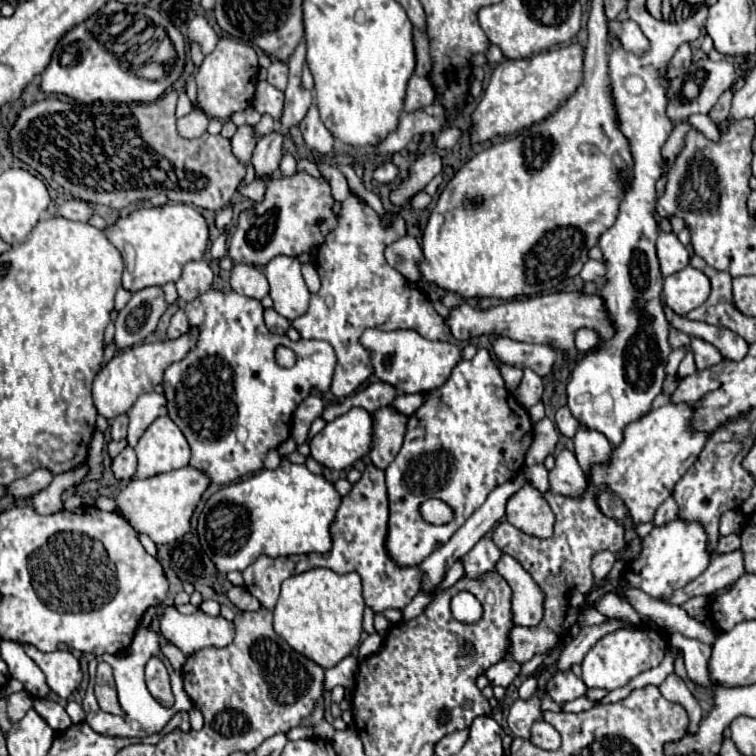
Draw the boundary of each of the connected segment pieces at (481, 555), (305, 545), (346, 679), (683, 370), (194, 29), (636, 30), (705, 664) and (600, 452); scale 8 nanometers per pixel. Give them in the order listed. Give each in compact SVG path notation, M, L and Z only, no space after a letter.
M483 536L461 558L465 576L469 576L471 580L481 580L487 572L497 572L497 560L501 560L501 556L503 556L501 548L497 548L497 544L493 544L489 536Z
M290 438L282 442L278 447L281 456L281 464L275 470L259 470L257 474L229 484L221 490L217 490L205 504L201 516L199 516L199 540L203 550L209 554L209 558L217 564L219 572L231 572L239 570L243 572L261 552L267 556L291 556L291 554L309 554L309 552L329 552L333 546L329 526L333 524L337 516L337 508L341 506L341 494L337 492L335 484L329 482L323 474L313 474L307 470L305 464L291 464L285 456L297 449L297 444Z
M347 656L343 658L335 668L325 672L325 692L331 692L333 686L351 686L357 674L357 666L359 666L359 658L357 656Z
M689 352L681 364L679 364L679 378L685 378L685 376L691 376L693 372L697 372L697 366L695 366L695 358L693 358L693 352Z
M195 16L195 18L189 22L187 38L189 38L189 42L199 44L203 54L213 52L217 40L219 40L217 34L215 34L215 30L213 30L213 28L209 26L209 22L205 20L205 16Z
M633 20L609 22L609 36L617 36L623 48L635 54L643 54L649 48L649 40Z
M673 634L671 636L671 646L679 646L683 650L687 676L693 684L703 686L703 688L713 688L715 686L715 680L709 676L709 656L711 656L711 646L709 644L687 638L683 634Z
M579 426L579 432L575 434L573 442L575 442L577 462L581 464L587 478L589 478L589 468L593 468L593 464L609 464L609 452L613 452L613 446L607 442L603 434Z

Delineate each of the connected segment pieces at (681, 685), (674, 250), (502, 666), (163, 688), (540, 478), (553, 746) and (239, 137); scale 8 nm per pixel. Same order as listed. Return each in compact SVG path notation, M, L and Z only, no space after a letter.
M669 674L669 676L659 684L659 692L661 692L667 700L677 702L677 704L681 704L681 706L687 710L687 714L689 714L689 718L691 718L689 730L695 732L697 726L699 726L699 720L701 720L701 706L699 706L699 702L695 700L695 696L691 694L691 690L687 688L685 680L679 678L677 674Z
M661 232L657 238L657 256L661 264L663 276L671 276L681 272L681 268L689 266L689 252L687 248L677 240L673 232L665 234Z
M507 656L505 660L493 664L493 666L485 672L485 676L489 678L491 686L505 686L505 688L507 688L507 686L519 676L519 672L521 672L521 664L517 664L513 658Z
M153 656L147 662L147 666L145 666L145 680L147 680L149 692L153 694L153 698L157 698L159 704L163 704L163 706L171 706L173 704L173 692L171 692L169 674L167 674L167 668L165 668L161 658Z
M537 464L537 466L531 466L531 468L525 466L525 472L527 472L529 482L531 482L535 488L539 488L541 492L549 492L549 490L551 490L551 488L549 488L549 474L547 474L547 470L545 470L543 464Z
M537 720L531 726L531 742L543 750L557 750L561 746L561 736L549 722Z
M241 126L237 130L237 134L231 138L231 146L233 146L233 154L243 162L243 164L249 164L251 160L251 152L255 148L257 140L253 138L253 132L249 126Z

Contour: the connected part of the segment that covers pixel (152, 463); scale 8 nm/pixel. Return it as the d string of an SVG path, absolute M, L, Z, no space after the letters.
M169 416L157 418L145 434L139 438L137 446L137 478L149 478L155 474L179 470L189 464L189 444L181 430Z

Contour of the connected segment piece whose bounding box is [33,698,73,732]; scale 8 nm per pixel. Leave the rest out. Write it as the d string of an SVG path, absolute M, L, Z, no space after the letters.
M41 698L41 700L33 700L33 708L37 710L37 714L47 720L47 724L55 730L55 732L65 732L65 728L71 728L71 718L67 716L65 708L53 700Z

